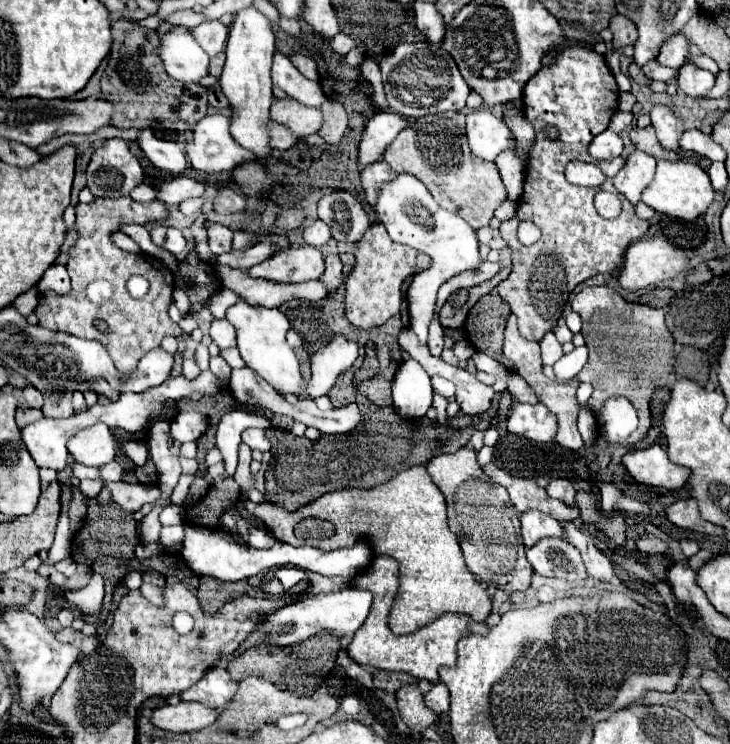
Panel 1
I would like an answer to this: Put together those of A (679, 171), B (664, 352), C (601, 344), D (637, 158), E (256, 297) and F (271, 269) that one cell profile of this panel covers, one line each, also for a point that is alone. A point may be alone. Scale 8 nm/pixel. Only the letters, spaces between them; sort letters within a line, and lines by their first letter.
A
B C
D
E
F

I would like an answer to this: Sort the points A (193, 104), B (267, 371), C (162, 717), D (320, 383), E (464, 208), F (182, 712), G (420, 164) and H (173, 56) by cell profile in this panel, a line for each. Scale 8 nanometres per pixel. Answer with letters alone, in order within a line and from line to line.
A
B
C F
D
E G
H

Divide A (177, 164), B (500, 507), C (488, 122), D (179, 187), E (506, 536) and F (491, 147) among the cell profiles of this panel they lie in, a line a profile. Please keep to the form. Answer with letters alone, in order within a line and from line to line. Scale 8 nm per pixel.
A
B E
C F
D

